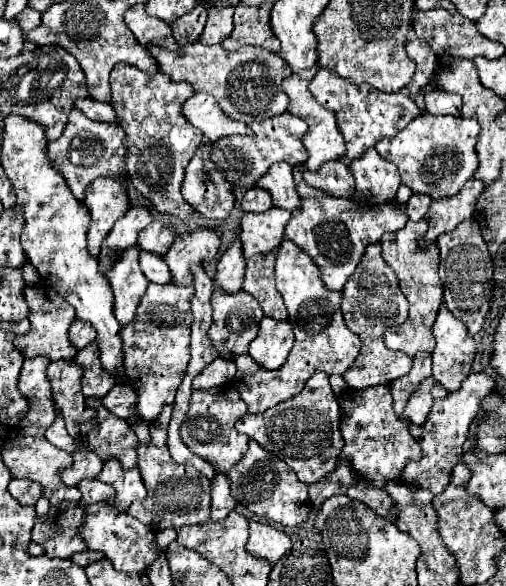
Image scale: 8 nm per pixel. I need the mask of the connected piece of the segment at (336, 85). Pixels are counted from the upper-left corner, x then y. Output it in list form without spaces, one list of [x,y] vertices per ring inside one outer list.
[[[329,69],[317,71],[317,75],[309,83],[309,91],[315,95],[319,105],[333,109],[337,115],[337,125],[347,145],[347,151],[343,157],[339,157],[339,161],[343,161],[345,165],[357,159],[367,147],[373,147],[377,141],[385,137],[395,137],[395,133],[405,129],[409,121],[419,115],[419,107],[415,105],[415,101],[403,95],[401,91],[393,95],[379,93],[379,89],[371,89],[371,85],[367,83],[355,85],[355,83],[343,81],[343,77],[339,77],[337,73],[331,73]]]

